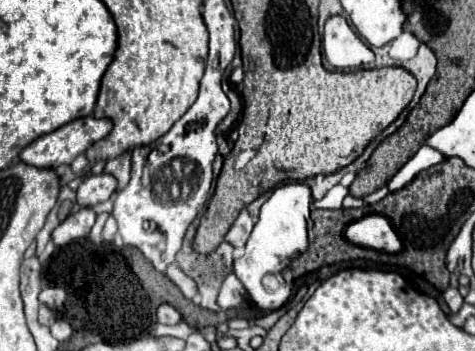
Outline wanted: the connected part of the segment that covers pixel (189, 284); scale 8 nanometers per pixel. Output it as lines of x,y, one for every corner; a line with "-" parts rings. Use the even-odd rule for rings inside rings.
175,263
171,267
167,267
167,277
183,291
183,295
187,299
193,299
197,295
197,283
189,275
185,275

